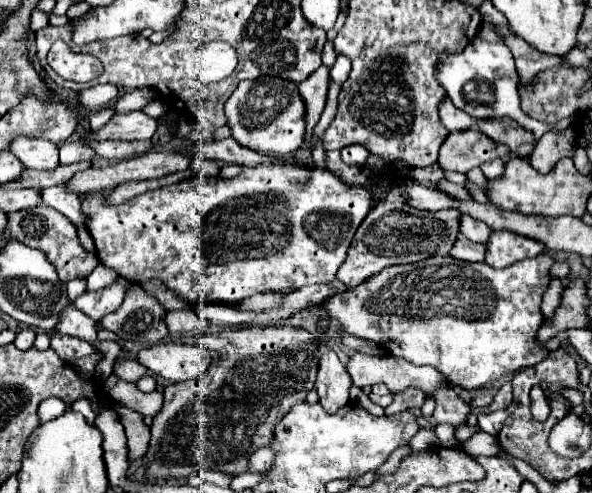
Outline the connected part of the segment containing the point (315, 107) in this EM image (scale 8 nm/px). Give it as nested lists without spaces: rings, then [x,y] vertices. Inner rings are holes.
[[[320,66],[314,74],[310,74],[300,86],[302,100],[306,102],[306,140],[302,148],[310,148],[312,142],[312,130],[320,120],[320,114],[326,104],[326,92],[328,92],[328,80],[330,80],[330,70],[326,66]]]

